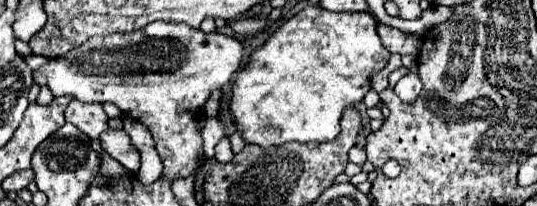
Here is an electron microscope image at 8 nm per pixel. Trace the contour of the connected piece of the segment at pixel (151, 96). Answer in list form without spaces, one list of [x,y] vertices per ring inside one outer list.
[[[151,23],[143,31],[133,31],[131,35],[95,35],[93,39],[87,39],[83,45],[73,47],[65,55],[49,59],[43,67],[35,69],[33,83],[39,87],[47,85],[53,97],[71,95],[83,103],[115,103],[123,115],[141,119],[155,139],[155,149],[163,161],[163,177],[175,181],[189,177],[197,169],[197,157],[203,153],[197,119],[211,91],[223,87],[237,71],[241,57],[243,45],[235,37],[223,33],[205,35],[199,29],[187,27],[187,23]]]

